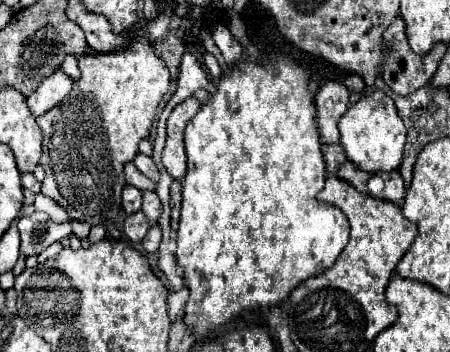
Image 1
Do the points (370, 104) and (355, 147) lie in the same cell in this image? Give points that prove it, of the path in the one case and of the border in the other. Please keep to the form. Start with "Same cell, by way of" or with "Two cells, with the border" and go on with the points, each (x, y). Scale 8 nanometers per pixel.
Same cell, by way of (351, 140)

